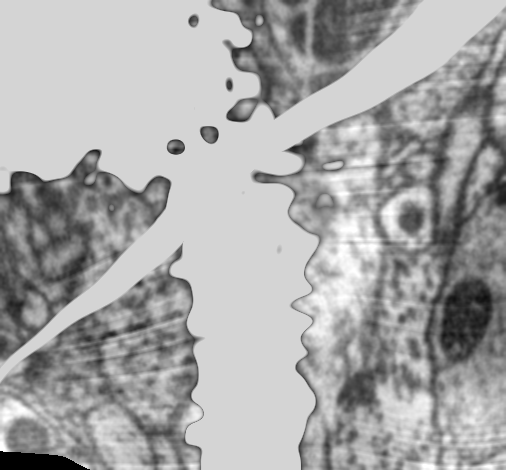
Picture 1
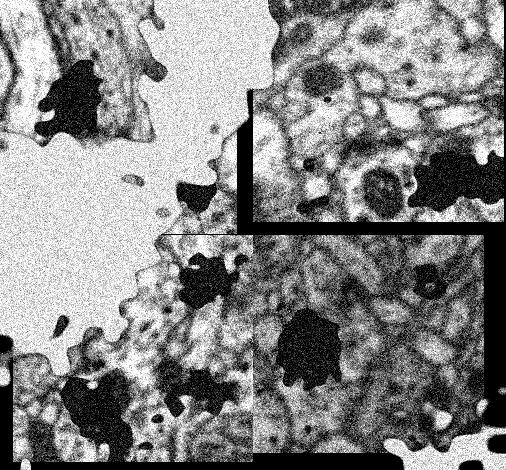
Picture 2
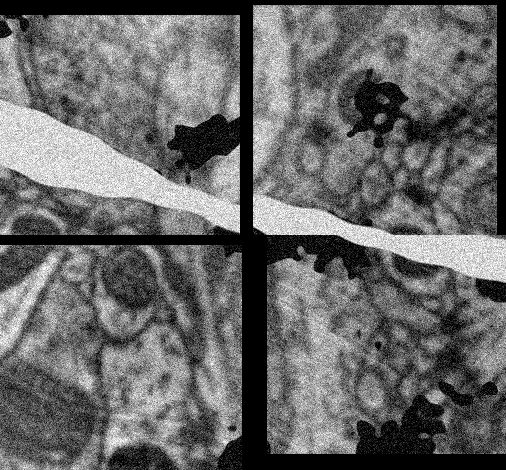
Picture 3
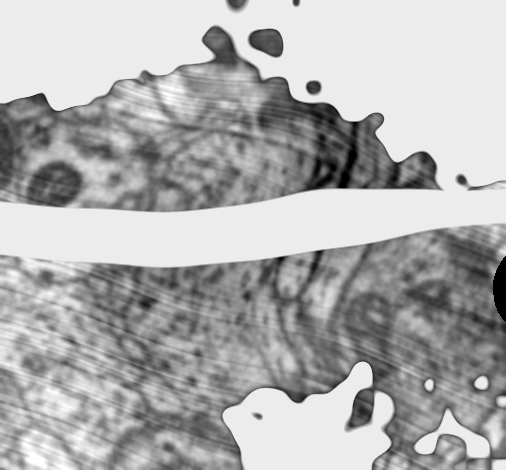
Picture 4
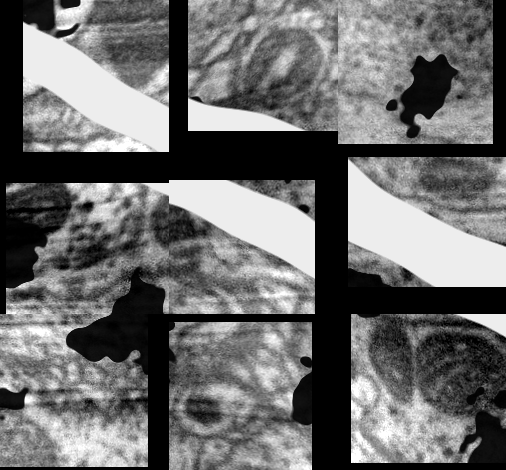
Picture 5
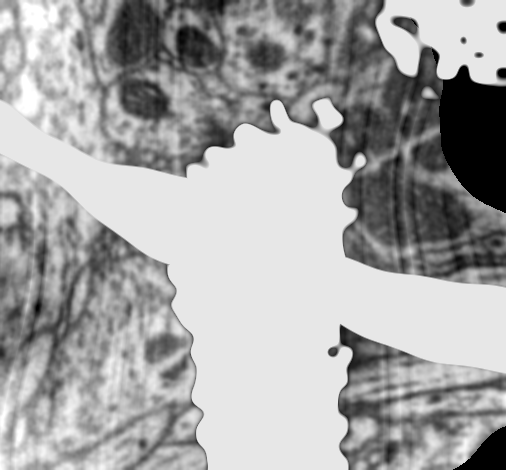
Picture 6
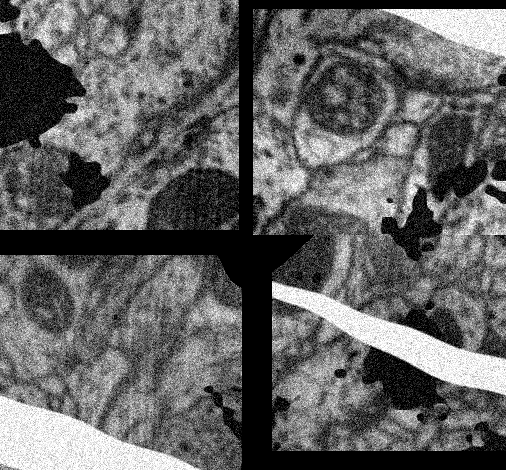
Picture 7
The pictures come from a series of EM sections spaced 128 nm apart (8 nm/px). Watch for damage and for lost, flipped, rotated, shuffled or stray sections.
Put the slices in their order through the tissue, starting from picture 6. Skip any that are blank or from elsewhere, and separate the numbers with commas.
6, 4, 1, 2, 3, 7, 5

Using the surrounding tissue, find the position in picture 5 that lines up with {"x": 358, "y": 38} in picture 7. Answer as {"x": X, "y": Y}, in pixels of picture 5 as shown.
{"x": 332, "y": 90}

